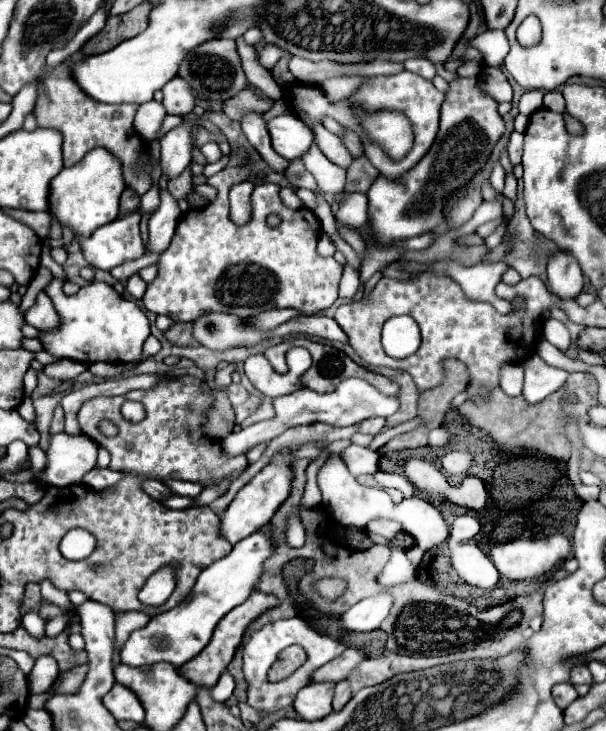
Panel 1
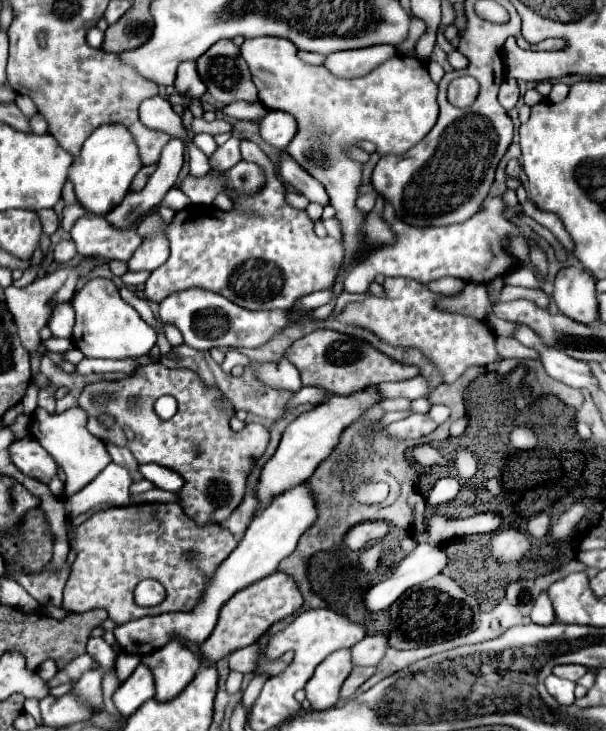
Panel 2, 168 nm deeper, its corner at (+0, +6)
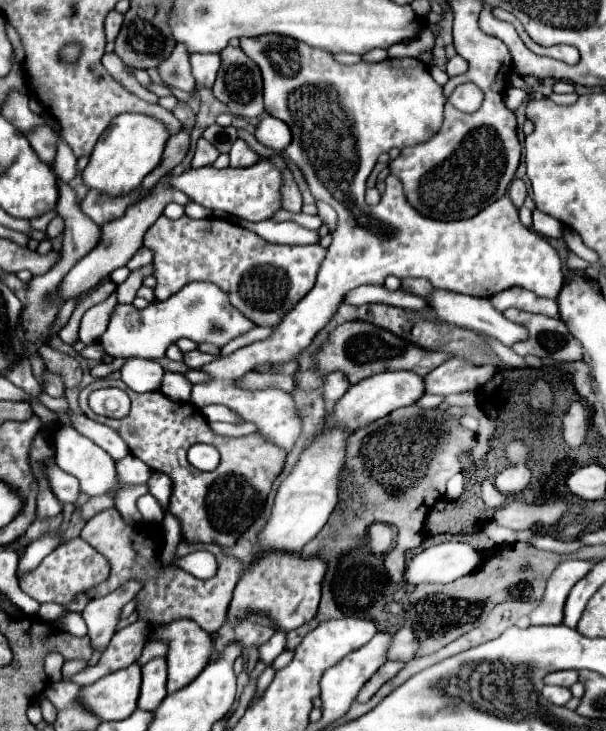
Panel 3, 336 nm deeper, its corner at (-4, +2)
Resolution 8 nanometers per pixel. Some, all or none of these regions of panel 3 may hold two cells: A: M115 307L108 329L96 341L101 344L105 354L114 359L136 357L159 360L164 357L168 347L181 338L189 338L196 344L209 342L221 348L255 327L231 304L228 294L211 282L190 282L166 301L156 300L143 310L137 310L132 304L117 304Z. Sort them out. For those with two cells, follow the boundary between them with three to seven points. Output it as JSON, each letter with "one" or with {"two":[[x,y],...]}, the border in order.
{"A":"one"}

